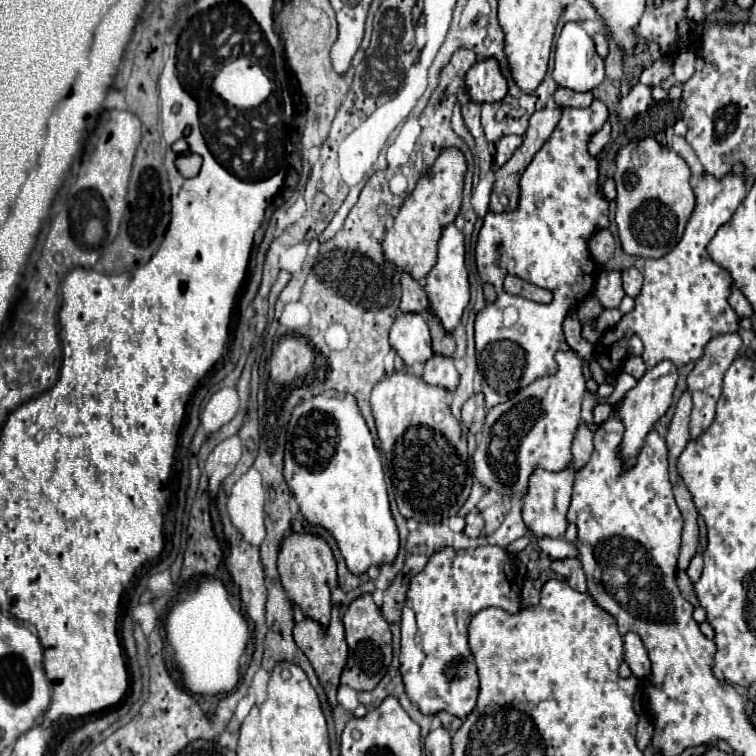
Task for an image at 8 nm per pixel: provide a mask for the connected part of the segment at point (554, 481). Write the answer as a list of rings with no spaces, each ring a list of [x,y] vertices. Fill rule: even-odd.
[[[537,468],[529,480],[529,490],[523,496],[523,520],[527,528],[537,536],[537,538],[561,538],[567,530],[567,508],[571,502],[571,492],[573,492],[573,480],[575,480],[575,470],[567,468],[563,472],[547,472],[543,468]]]

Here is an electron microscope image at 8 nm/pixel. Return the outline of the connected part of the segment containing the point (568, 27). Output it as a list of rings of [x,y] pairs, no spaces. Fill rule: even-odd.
[[[567,22],[557,38],[553,80],[575,92],[587,92],[605,78],[603,60],[595,52],[591,36],[577,22]]]

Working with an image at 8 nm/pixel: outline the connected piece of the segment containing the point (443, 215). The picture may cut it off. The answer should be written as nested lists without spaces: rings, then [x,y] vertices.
[[[447,148],[447,152],[441,152],[435,164],[429,168],[429,172],[421,176],[411,196],[403,202],[399,214],[393,220],[393,226],[385,234],[385,260],[411,274],[415,280],[423,280],[435,266],[439,236],[443,228],[447,228],[447,224],[455,220],[461,208],[465,170],[465,158],[457,148]]]

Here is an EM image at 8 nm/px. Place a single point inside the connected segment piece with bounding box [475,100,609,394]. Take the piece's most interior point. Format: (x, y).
(545, 240)

